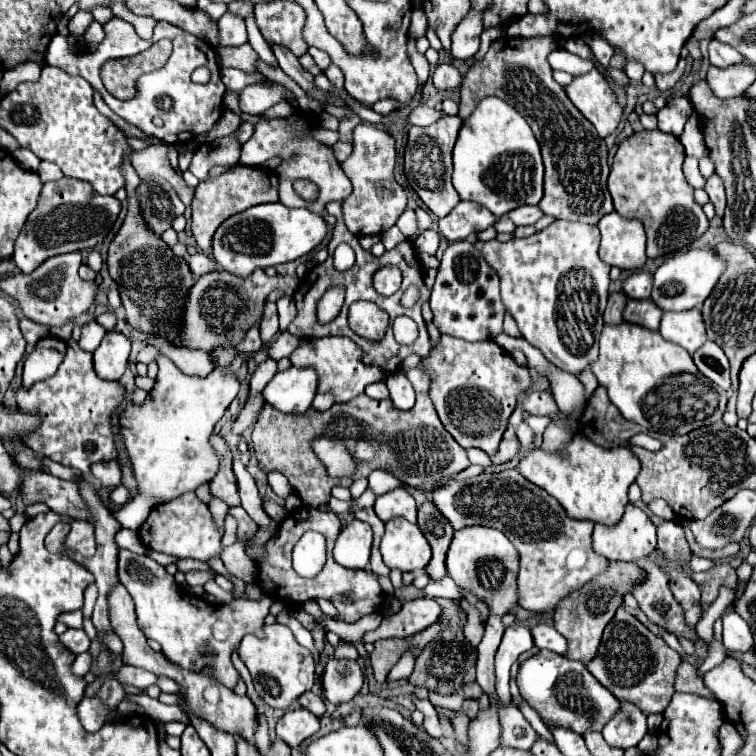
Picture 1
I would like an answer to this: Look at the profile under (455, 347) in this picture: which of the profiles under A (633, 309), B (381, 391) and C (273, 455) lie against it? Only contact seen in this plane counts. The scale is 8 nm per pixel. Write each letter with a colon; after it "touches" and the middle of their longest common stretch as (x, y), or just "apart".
A: apart
B: apart
C: touches (440, 419)

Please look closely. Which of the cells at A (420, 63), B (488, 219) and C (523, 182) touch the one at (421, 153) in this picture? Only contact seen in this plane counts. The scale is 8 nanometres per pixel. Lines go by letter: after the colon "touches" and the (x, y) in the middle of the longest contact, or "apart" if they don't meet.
A: apart
B: touches (450, 211)
C: touches (452, 164)

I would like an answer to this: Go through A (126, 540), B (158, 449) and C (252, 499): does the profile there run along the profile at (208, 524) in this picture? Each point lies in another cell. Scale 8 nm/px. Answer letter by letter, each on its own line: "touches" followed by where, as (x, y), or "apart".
A: touches (141, 540)
B: touches (162, 503)
C: apart

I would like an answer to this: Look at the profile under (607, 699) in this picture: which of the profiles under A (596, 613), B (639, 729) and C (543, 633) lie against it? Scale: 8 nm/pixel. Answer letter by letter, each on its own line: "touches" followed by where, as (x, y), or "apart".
A: touches (575, 660)
B: touches (611, 718)
C: touches (553, 651)

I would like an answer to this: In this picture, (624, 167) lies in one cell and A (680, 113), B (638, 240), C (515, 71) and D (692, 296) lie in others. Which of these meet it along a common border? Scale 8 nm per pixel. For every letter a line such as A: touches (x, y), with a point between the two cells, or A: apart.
A: touches (667, 132)
B: touches (643, 228)
C: touches (612, 200)
D: touches (677, 252)

